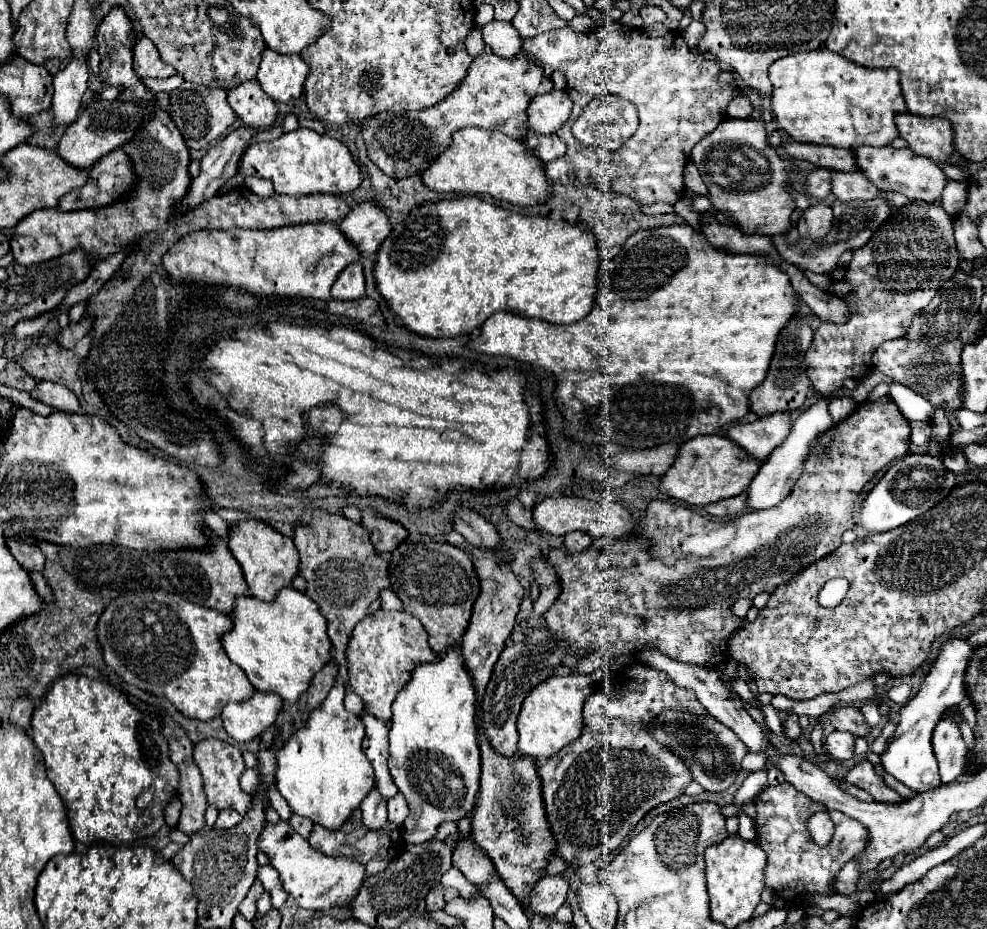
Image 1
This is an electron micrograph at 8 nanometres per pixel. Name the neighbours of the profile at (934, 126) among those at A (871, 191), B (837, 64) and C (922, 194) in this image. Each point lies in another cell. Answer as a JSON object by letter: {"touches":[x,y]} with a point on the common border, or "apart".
{"A":"apart","B":{"touches":[895,122]},"C":{"touches":[923,155]}}

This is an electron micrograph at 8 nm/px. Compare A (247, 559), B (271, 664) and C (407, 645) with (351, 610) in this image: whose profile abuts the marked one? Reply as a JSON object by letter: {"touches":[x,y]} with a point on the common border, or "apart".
{"A":{"touches":[298,554]},"B":{"touches":[324,616]},"C":{"touches":[357,624]}}

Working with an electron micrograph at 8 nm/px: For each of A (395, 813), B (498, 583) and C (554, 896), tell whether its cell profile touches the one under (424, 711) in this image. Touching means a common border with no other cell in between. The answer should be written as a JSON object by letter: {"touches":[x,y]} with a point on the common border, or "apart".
{"A":{"touches":[407,805]},"B":{"touches":[469,677]},"C":"apart"}

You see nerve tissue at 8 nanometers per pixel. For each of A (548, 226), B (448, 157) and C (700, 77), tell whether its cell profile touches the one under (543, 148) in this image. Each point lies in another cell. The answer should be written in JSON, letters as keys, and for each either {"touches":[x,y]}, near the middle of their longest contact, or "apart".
{"A":"apart","B":{"touches":[532,151]},"C":{"touches":[563,154]}}

